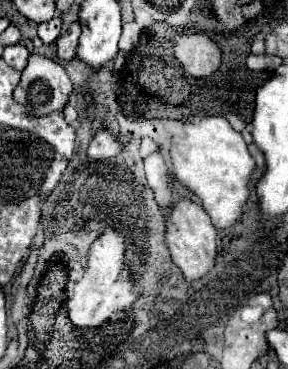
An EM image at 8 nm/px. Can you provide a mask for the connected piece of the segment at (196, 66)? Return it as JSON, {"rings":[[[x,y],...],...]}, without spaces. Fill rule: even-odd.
{"rings":[[[195,31],[175,33],[173,49],[181,67],[193,77],[209,77],[221,64],[222,53],[219,47],[203,33]]]}

